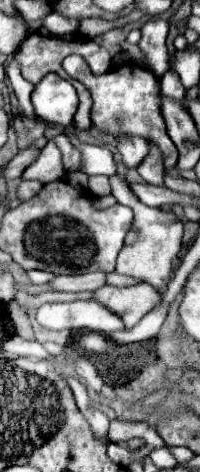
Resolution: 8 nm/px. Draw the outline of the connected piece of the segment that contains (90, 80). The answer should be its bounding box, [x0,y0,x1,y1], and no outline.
[63,54,177,169]

